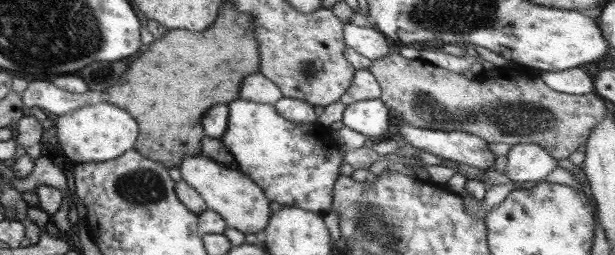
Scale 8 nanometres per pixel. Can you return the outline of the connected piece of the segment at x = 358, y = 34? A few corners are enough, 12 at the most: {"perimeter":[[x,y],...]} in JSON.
{"perimeter":[[348,22],[346,47],[371,61],[389,54],[389,41],[374,27]]}

